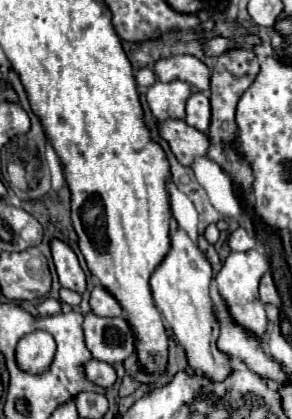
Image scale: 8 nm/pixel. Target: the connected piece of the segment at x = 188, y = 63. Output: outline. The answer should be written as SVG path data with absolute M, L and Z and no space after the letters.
M194 56L162 58L152 66L152 70L160 82L184 80L202 92L206 92L210 88L210 70L206 68L206 64L202 60L198 60Z

